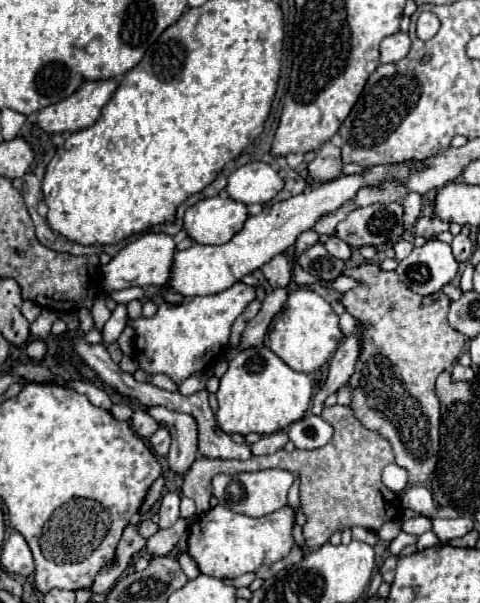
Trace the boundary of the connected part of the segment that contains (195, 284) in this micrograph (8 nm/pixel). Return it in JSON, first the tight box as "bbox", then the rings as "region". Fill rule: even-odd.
{"bbox":[165,162,421,296],"region":[[[421,162],[373,166],[369,172],[353,174],[353,176],[339,176],[331,182],[319,184],[317,188],[313,186],[309,192],[305,190],[305,192],[301,192],[289,200],[265,206],[261,214],[249,216],[245,220],[245,226],[241,228],[241,232],[237,232],[227,244],[221,244],[221,246],[193,244],[187,250],[175,252],[173,254],[173,272],[171,272],[171,278],[165,284],[165,288],[169,288],[171,292],[179,292],[181,296],[207,296],[207,294],[223,292],[229,286],[233,286],[235,282],[239,282],[243,276],[247,276],[253,270],[267,264],[273,256],[283,254],[289,246],[295,244],[297,236],[305,230],[311,230],[321,216],[339,210],[339,206],[343,202],[355,198],[355,194],[359,192],[361,186],[377,184],[377,182],[391,178],[391,176],[405,180],[409,170],[415,166],[421,166]]]}

